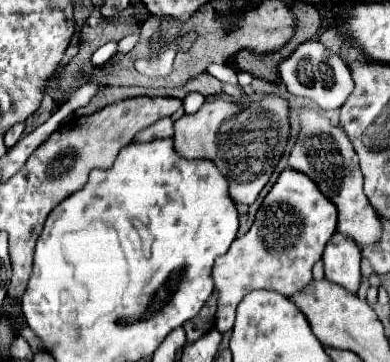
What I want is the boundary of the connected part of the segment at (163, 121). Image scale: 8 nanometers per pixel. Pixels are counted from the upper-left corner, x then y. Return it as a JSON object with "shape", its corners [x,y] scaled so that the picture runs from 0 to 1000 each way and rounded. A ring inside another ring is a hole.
{"shape":[[[410,326],[405,337],[395,337],[390,348],[359,359],[338,392],[385,392],[400,381],[441,381],[446,359],[441,359],[441,331],[436,326]]]}

